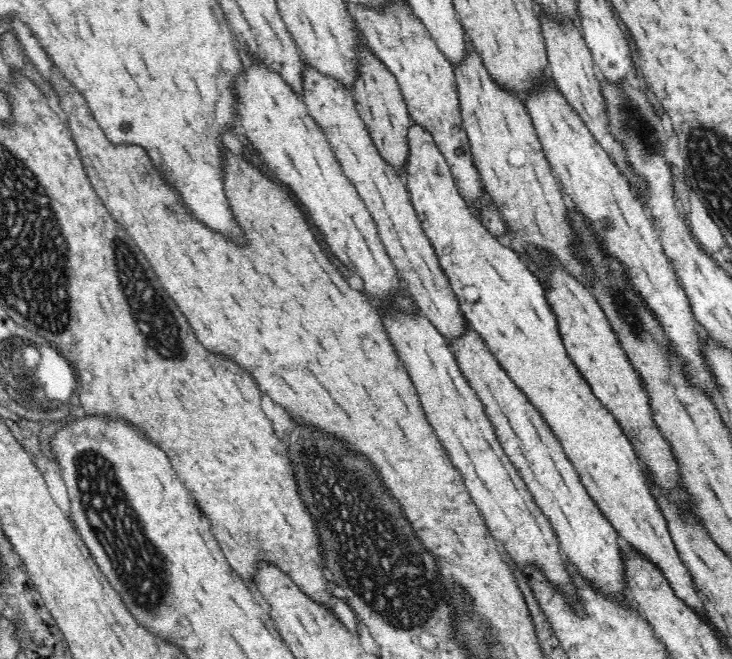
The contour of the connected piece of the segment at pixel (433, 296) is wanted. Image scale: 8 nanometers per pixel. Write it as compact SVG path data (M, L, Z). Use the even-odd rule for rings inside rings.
M304 63L303 101L308 112L324 131L336 160L340 163L344 174L352 181L364 204L368 207L373 221L376 223L380 240L388 256L396 267L396 273L405 284L414 304L424 317L436 327L436 330L452 344L460 338L467 328L465 317L459 310L456 294L453 293L450 281L440 266L440 261L434 253L432 243L426 237L420 219L412 206L408 189L402 183L396 170L387 164L379 155L376 145L360 113L356 110L352 92L345 88L339 80L322 74L313 66Z

